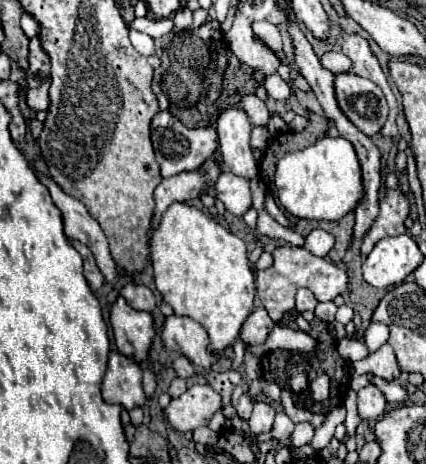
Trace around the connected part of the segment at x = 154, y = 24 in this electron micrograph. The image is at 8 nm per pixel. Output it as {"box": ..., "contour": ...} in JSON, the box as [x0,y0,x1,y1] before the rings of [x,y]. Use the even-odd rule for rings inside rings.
{"box":[130,17,174,39],"contour":[[[147,17],[135,18],[130,28],[148,34],[156,39],[173,30],[174,24],[170,18],[160,20],[150,20]]]}

